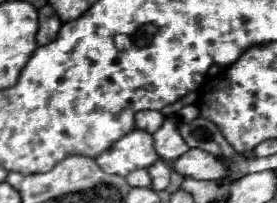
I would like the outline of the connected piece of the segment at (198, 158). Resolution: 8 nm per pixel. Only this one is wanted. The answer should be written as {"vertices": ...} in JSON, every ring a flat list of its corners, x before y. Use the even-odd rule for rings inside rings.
{"vertices":[[190,148,184,156,180,156,174,162,174,170,182,176,192,176,198,180,220,180,230,174,230,166,222,158,200,148]]}

